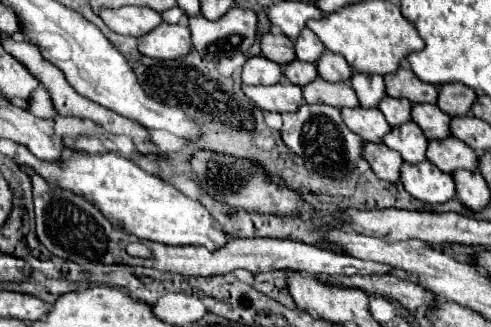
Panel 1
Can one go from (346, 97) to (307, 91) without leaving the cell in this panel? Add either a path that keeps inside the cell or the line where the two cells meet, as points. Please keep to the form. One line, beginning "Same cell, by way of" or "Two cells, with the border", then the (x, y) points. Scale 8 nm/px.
Same cell, by way of (326, 93)

